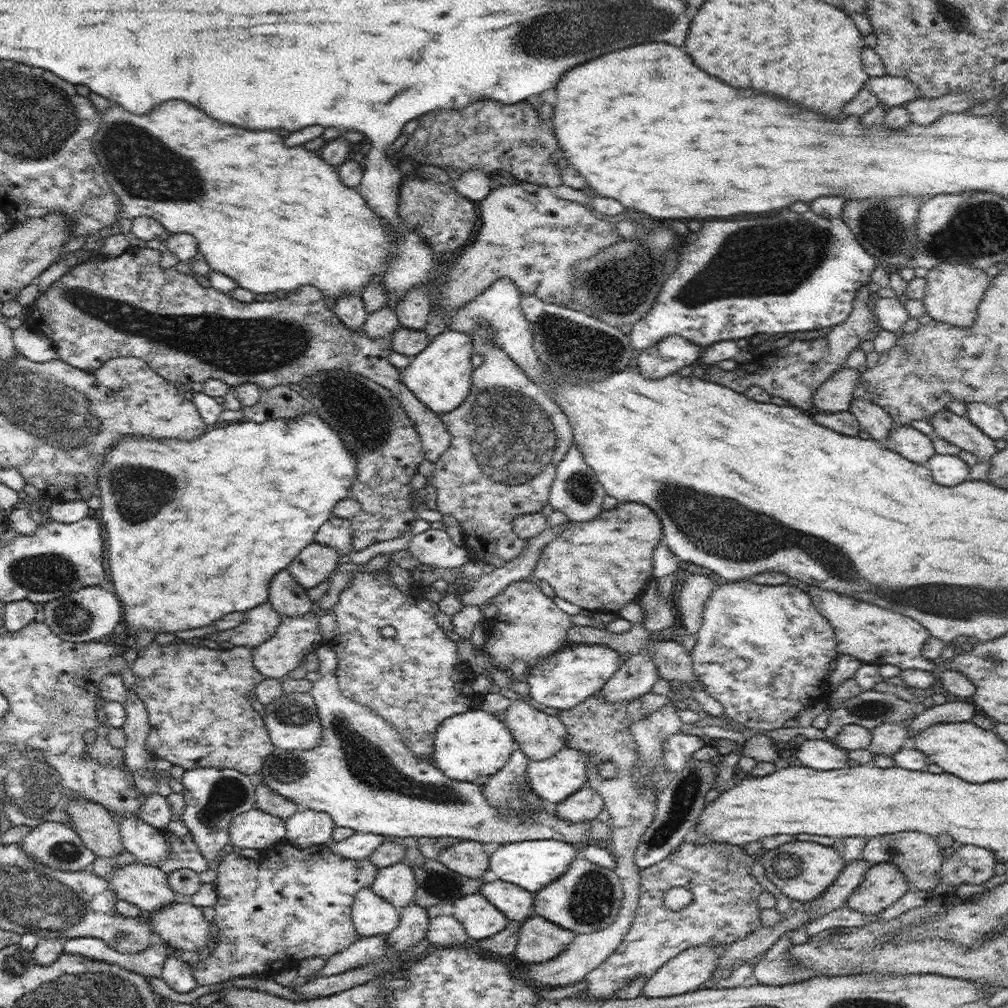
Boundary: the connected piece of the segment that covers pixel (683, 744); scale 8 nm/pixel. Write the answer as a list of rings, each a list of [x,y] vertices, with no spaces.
[[[682,733],[672,735],[670,739],[663,742],[664,749],[664,765],[666,769],[674,774],[680,772],[688,766],[691,761],[692,754],[700,748],[707,746],[698,736],[691,736]]]

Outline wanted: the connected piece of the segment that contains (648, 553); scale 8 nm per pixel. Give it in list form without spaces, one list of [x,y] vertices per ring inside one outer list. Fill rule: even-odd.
[[[619,502],[591,521],[571,523],[541,550],[532,575],[548,582],[556,596],[576,606],[616,614],[628,602],[638,600],[653,576],[653,552],[663,538],[662,527],[649,506]]]

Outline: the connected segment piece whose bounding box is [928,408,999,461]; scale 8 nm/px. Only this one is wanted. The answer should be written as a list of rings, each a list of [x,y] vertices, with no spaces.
[[[947,408],[933,414],[928,422],[932,424],[936,436],[971,452],[980,461],[990,460],[999,451],[993,438],[984,434],[966,416],[958,416]]]

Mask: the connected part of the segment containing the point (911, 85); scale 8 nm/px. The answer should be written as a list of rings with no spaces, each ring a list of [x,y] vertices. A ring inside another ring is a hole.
[[[902,76],[869,77],[866,83],[870,92],[873,92],[888,108],[905,105],[917,97],[916,82]]]

